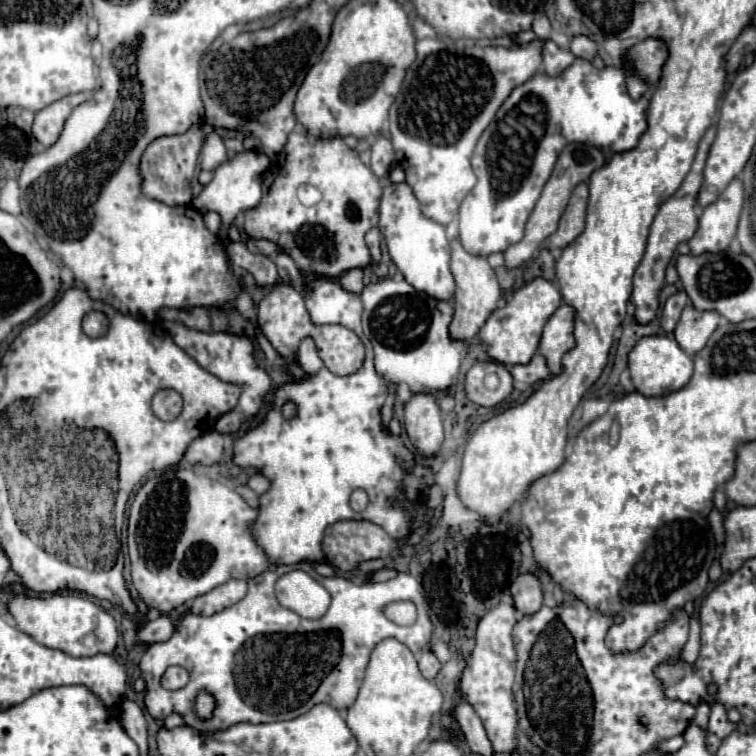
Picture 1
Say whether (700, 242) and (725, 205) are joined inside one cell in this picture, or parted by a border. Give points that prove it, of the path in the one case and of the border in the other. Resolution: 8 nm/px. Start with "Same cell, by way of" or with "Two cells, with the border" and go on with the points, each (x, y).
Same cell, by way of (711, 242)

